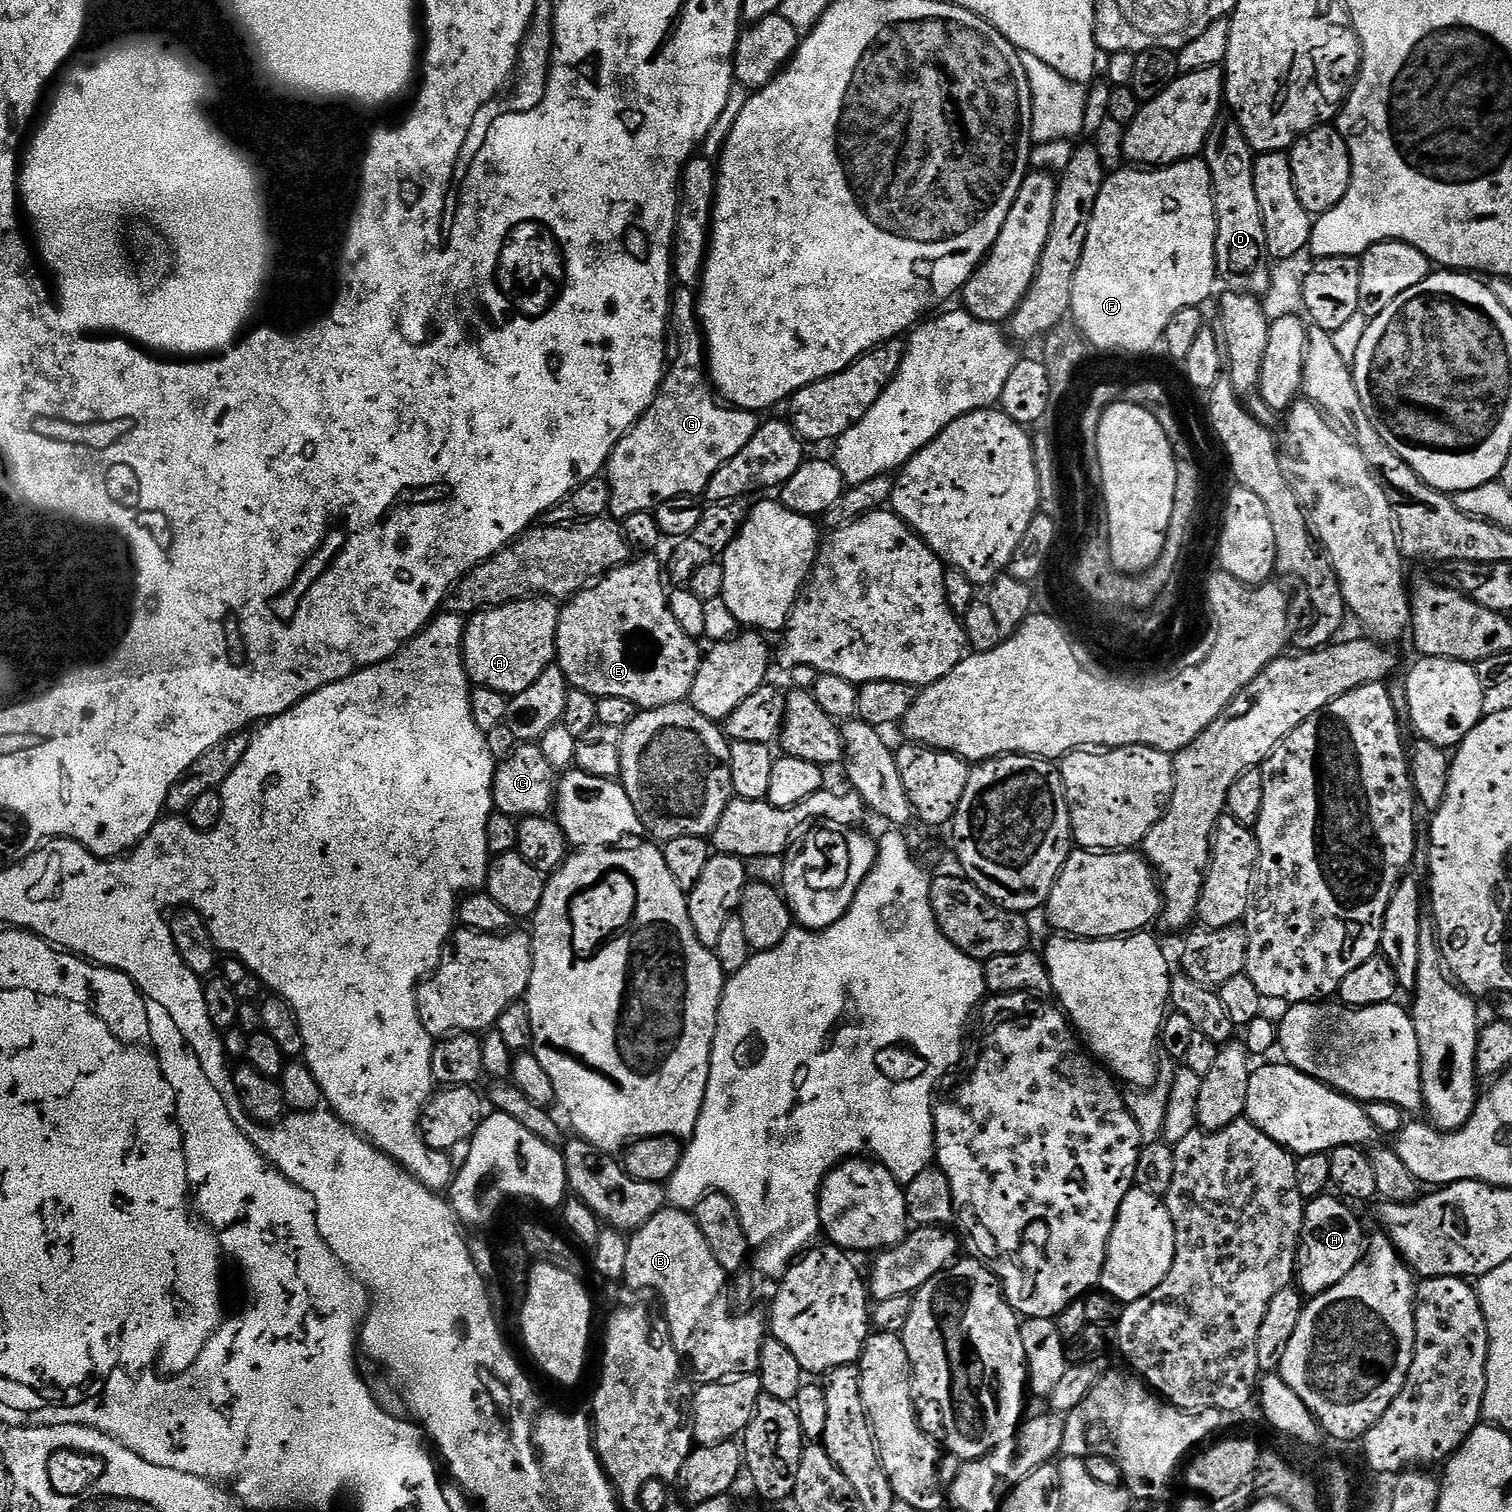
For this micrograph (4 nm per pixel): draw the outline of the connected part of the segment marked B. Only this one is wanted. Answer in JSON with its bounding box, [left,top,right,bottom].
[623,1206,766,1384]

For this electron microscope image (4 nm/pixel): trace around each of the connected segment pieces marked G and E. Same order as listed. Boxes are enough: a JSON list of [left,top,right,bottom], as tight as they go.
[[606,286,757,522],[555,554,702,710]]

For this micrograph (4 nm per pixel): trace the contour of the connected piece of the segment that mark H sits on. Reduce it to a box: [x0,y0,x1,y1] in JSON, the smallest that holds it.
[1294,1194,1366,1297]

